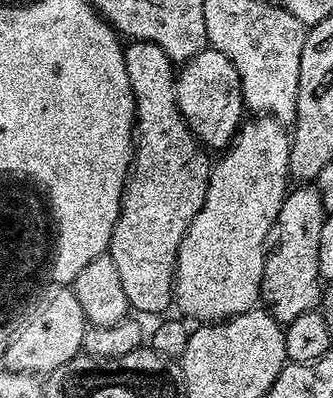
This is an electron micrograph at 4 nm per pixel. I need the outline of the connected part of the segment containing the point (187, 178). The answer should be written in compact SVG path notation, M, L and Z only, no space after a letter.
M138 40L130 43L124 49L125 65L127 66L127 78L131 82L131 90L133 91L133 103L135 105L135 159L131 164L131 175L128 177L125 191L121 198L121 212L117 216L117 221L113 227L111 234L111 242L109 243L108 256L111 262L115 262L115 267L119 270L119 279L123 281L123 294L127 294L127 302L130 309L134 313L137 312L161 312L165 307L174 303L173 299L173 273L177 271L177 255L179 254L179 246L183 242L183 238L187 234L187 230L191 226L191 222L195 218L195 214L199 214L199 210L203 206L203 198L207 194L207 186L209 185L209 174L211 171L211 160L208 160L206 149L202 147L196 136L189 130L188 124L181 116L181 107L177 105L177 86L175 83L175 64L170 60L168 54L160 48L158 44L152 44L146 40Z

